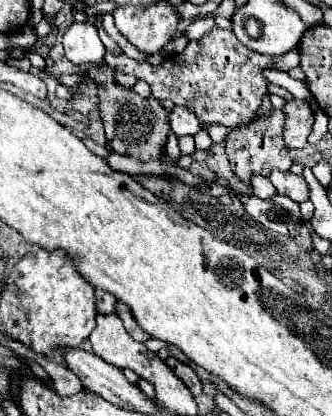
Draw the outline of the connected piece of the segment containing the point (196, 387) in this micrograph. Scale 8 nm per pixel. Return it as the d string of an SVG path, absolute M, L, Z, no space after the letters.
M168 356L164 362L166 362L166 364L172 368L172 372L190 388L190 392L192 392L194 396L200 396L200 394L202 394L202 382L200 382L200 378L196 376L196 372L194 372L190 366L178 362L178 360L172 358L172 356Z

